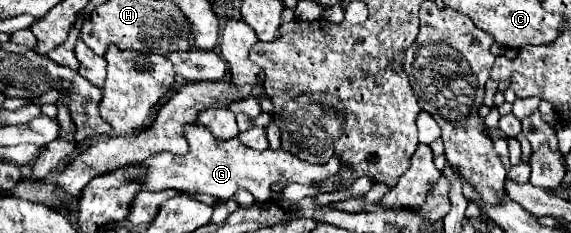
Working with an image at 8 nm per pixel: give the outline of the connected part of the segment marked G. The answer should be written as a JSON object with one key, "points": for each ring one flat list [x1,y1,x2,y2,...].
{"points":[[192,125,192,127,186,127,186,139,188,139,188,145,190,145,190,151,188,155,172,155,172,153,164,153,164,155,154,155,152,159,146,159,144,163,138,163,138,165,144,165,148,167,144,179,142,179,142,185,144,189,148,191,164,191,164,189,178,189,182,193,188,193,188,195,194,195,194,193,208,193,208,195,214,195,214,197,220,197,220,199,232,199,234,193,238,189,246,189,254,195,256,203,268,203,274,199,274,191,272,191,272,185,274,183,300,183,300,185,316,185,320,181,326,181,334,175,338,175,340,171,340,159,332,157,326,165,310,165,306,161,300,161,298,157,294,157,292,153,284,151,284,149,266,149,266,151,258,151,258,149,250,149,246,145,240,143,240,139,230,139,230,141,216,141,210,131,202,125]]}

